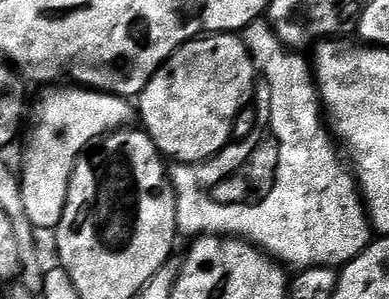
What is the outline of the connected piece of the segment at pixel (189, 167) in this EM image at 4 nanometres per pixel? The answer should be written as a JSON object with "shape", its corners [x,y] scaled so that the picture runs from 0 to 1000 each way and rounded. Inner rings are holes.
{"shape":[[[692,70],[638,80],[617,124],[653,204],[663,411],[625,475],[594,472],[553,528],[530,542],[460,542],[434,559],[460,786],[481,783],[488,803],[524,783],[620,796],[728,893],[756,890],[758,906],[805,890],[877,896],[941,839],[956,806],[956,759],[902,559],[853,472],[833,405],[799,211],[784,177],[730,151]]]}

